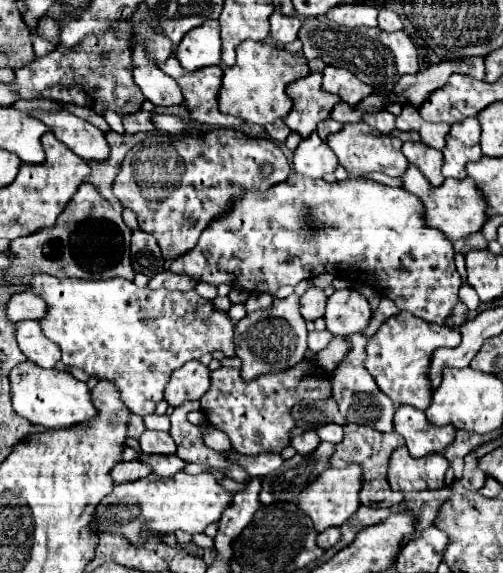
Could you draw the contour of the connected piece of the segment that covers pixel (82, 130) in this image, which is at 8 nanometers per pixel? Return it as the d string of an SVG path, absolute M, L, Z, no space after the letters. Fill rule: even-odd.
M32 110L32 116L40 118L44 124L52 128L56 138L64 142L72 152L76 152L82 160L90 162L104 162L110 156L110 146L104 138L104 134L88 124L86 120L74 116L68 110L58 112L44 112L44 110Z

